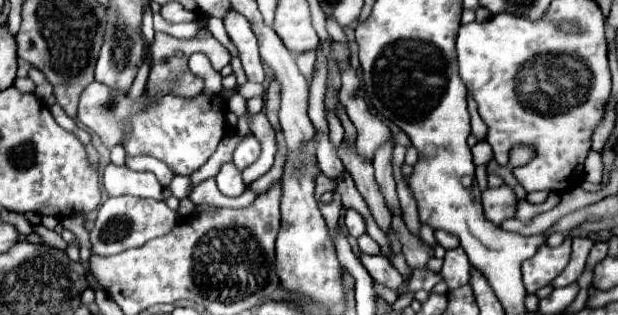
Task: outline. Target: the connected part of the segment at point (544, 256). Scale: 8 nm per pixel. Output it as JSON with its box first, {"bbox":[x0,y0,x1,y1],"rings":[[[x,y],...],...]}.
{"bbox":[521,237,571,294],"rings":[[[565,237],[559,247],[543,245],[543,249],[539,249],[531,259],[523,261],[521,273],[527,293],[534,294],[538,289],[549,285],[565,269],[569,263],[569,248],[571,238]]]}

